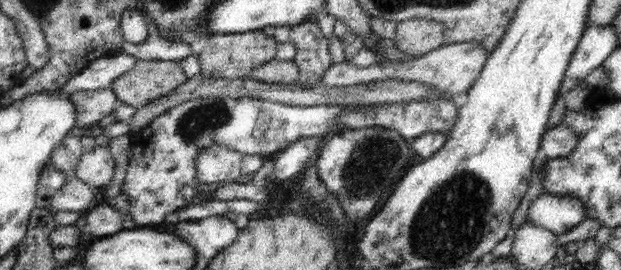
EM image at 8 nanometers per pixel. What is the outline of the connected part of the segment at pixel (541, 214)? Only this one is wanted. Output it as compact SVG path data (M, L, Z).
M542 192L527 211L527 220L534 226L541 226L556 235L572 230L586 218L586 208L581 200L570 196L558 196Z

